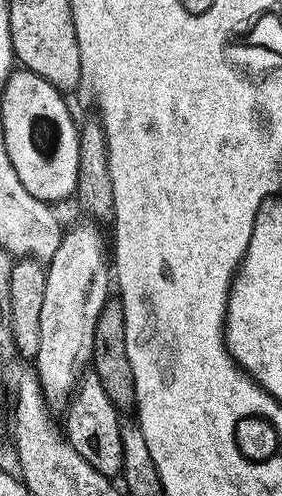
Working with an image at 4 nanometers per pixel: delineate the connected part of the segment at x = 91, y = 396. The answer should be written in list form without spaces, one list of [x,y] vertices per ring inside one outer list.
[[[93,372],[84,373],[67,411],[67,428],[65,436],[77,454],[87,460],[95,470],[112,480],[123,473],[124,450],[121,438],[121,412],[113,404],[101,378]]]

